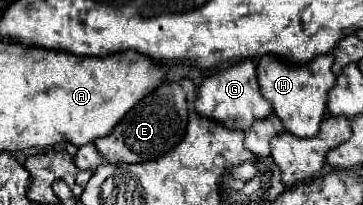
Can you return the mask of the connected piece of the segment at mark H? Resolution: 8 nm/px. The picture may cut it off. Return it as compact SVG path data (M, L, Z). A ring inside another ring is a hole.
M325 53L309 63L281 63L281 59L273 59L273 55L263 55L257 71L261 95L273 105L273 113L283 121L285 131L297 137L313 137L325 115L327 93L329 87L335 85L335 75L331 71L333 55Z

